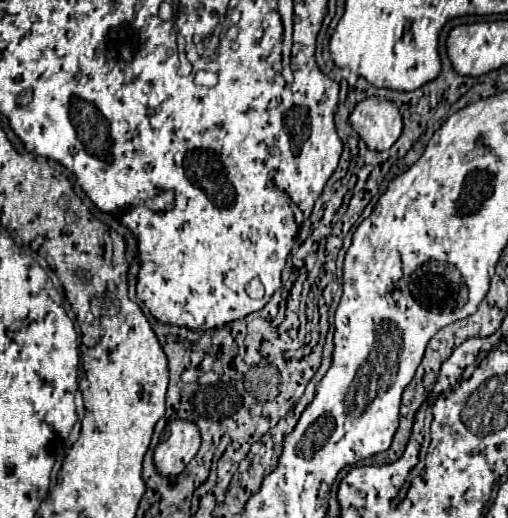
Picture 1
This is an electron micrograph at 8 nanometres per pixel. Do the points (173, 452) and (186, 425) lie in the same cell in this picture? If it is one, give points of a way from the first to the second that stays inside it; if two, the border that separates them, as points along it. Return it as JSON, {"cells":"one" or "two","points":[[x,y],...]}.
{"cells":"one","points":[[184,450]]}

